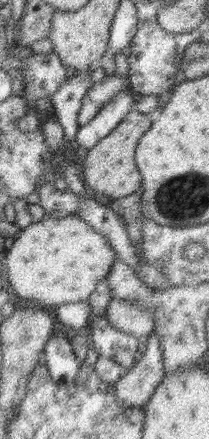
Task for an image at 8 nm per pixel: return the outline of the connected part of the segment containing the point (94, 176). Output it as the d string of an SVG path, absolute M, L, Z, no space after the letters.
M133 108L108 136L82 153L84 183L92 194L112 202L140 190L142 175L135 161L135 148L140 137L150 130L154 116L145 115Z

